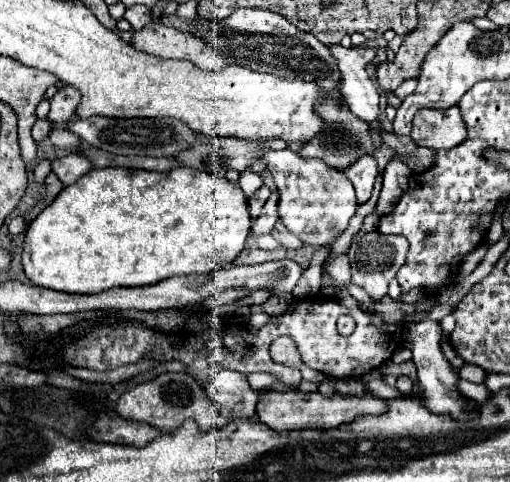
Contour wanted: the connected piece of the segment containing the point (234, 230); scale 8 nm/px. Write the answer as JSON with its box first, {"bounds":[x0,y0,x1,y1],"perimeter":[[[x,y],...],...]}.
{"bounds":[22,168,252,294],"perimeter":[[[92,168],[90,174],[78,178],[72,186],[66,186],[56,200],[38,214],[38,218],[30,224],[26,238],[24,238],[24,250],[22,250],[22,266],[26,278],[34,286],[50,288],[50,290],[62,290],[70,294],[98,294],[102,290],[114,288],[114,286],[150,286],[160,280],[180,276],[180,274],[208,274],[218,268],[224,268],[234,262],[234,258],[244,250],[244,242],[250,234],[252,218],[248,212],[248,200],[238,184],[232,184],[226,178],[220,178],[210,172],[194,172],[190,168],[174,168],[170,172],[148,172],[148,170],[132,170],[132,168]]]}

